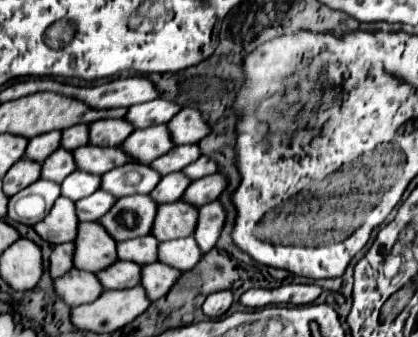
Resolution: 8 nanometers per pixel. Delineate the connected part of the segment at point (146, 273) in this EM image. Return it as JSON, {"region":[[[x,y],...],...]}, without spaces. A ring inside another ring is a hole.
{"region":[[[162,262],[142,266],[142,286],[146,288],[150,300],[164,298],[170,292],[170,288],[180,280],[180,276],[182,272],[178,268],[172,268]]]}

